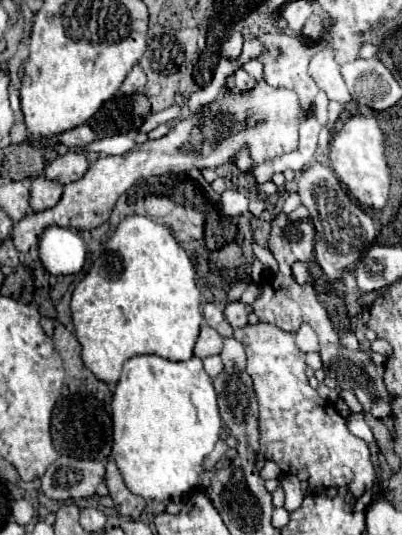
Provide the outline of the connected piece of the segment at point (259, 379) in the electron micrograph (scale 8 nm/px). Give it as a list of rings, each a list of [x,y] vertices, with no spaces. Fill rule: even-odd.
[[[256,323],[234,329],[234,337],[244,345],[248,357],[246,373],[252,377],[260,407],[258,455],[278,463],[282,473],[308,481],[312,491],[342,485],[346,485],[354,497],[362,497],[370,491],[374,481],[370,449],[366,441],[348,431],[344,417],[308,385],[308,377],[304,373],[304,353],[296,347],[294,333],[276,329],[276,325]],[[352,475],[354,479],[350,479]]]

